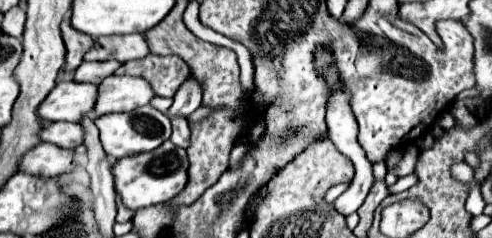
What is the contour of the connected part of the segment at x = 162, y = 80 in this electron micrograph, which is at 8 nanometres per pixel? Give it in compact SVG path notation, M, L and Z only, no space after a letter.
M146 55L138 61L122 63L114 75L132 75L144 77L154 95L174 97L180 85L189 77L188 65L178 56Z

